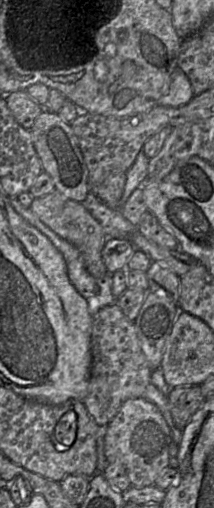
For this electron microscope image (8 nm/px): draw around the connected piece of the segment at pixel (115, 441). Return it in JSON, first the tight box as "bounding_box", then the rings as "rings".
{"bounding_box":[104,397,171,488],"rings":[[[143,397],[125,401],[116,416],[105,427],[104,454],[110,464],[121,464],[126,469],[131,487],[144,488],[155,484],[161,473],[169,467],[171,430],[155,404]]]}

